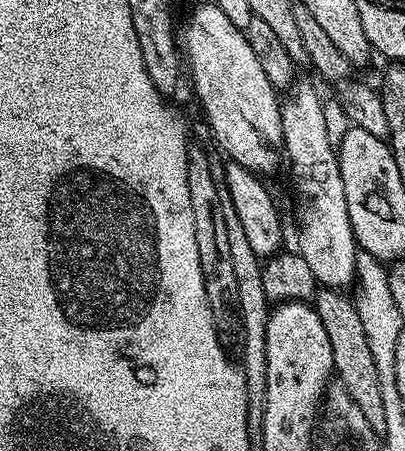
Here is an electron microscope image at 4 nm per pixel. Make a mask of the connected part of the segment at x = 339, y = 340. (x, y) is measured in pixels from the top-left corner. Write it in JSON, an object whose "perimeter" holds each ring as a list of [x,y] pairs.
{"perimeter":[[[320,289],[314,296],[314,306],[318,317],[322,317],[322,325],[326,329],[326,338],[330,341],[332,350],[332,370],[335,378],[350,393],[354,405],[362,409],[363,416],[370,423],[370,429],[383,433],[386,429],[385,406],[382,405],[381,390],[378,385],[377,368],[374,365],[373,354],[366,341],[365,330],[355,302],[347,299],[340,289]]]}

